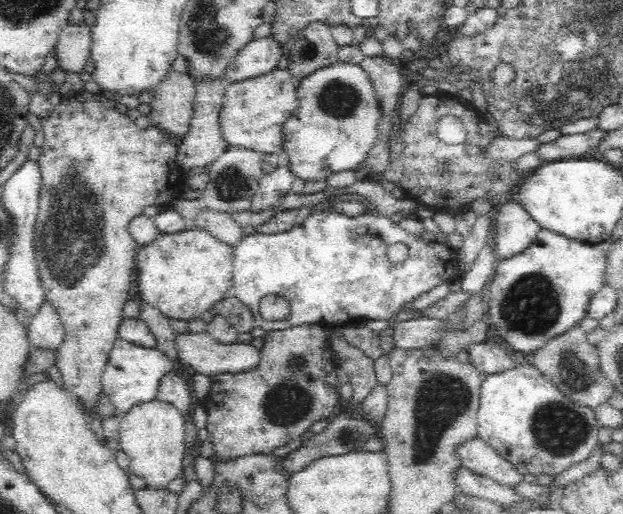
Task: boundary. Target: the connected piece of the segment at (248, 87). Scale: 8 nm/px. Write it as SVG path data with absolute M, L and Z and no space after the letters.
M289 69L268 71L265 75L225 85L220 112L220 130L228 145L261 154L278 154L282 149L283 124L298 104Z

